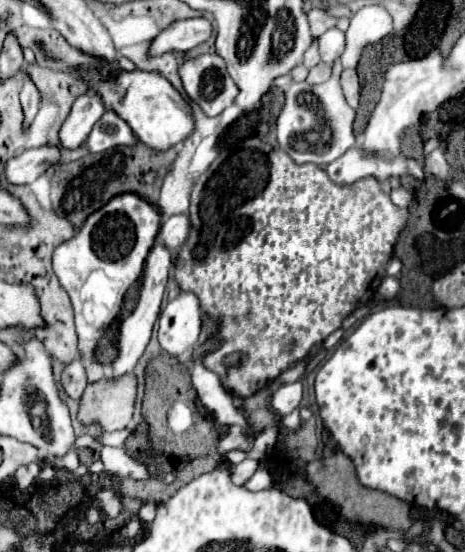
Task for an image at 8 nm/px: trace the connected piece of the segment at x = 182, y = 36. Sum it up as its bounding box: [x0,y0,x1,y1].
[149,18,211,56]

